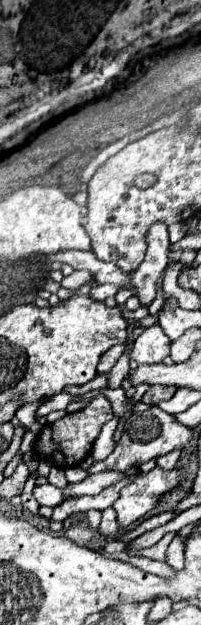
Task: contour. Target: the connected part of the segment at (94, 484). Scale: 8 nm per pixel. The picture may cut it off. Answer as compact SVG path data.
M131 469L127 473L119 473L119 471L105 471L105 473L97 473L97 475L87 475L83 481L79 483L69 483L65 489L63 489L63 495L65 499L69 497L77 497L77 495L97 495L99 491L103 491L105 487L109 487L111 483L117 483L121 481L125 475L129 473L135 473L139 469Z

